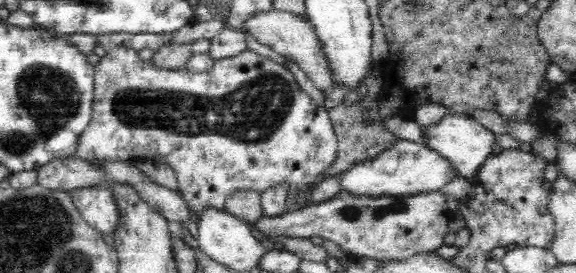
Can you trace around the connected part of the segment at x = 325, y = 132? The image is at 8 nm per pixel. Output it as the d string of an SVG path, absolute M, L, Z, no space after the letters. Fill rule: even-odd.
M131 48L109 49L100 59L95 67L94 98L92 107L92 118L89 125L85 127L83 133L77 140L75 147L75 156L90 164L99 164L103 162L129 162L133 158L145 158L167 163L176 172L178 179L178 190L183 199L189 203L189 208L195 211L191 215L190 223L198 225L201 215L205 209L217 209L225 211L225 200L229 195L239 189L253 189L259 192L281 183L288 181L289 191L293 191L299 185L305 183L319 184L319 175L329 169L329 165L335 161L338 149L338 137L336 136L333 124L328 116L329 110L324 106L318 106L304 90L301 89L293 73L287 71L285 67L273 63L268 57L252 51L243 51L235 57L227 57L214 61L210 72L206 73L184 73L184 71L172 71L167 69L158 69L150 62L139 58L138 52Z

